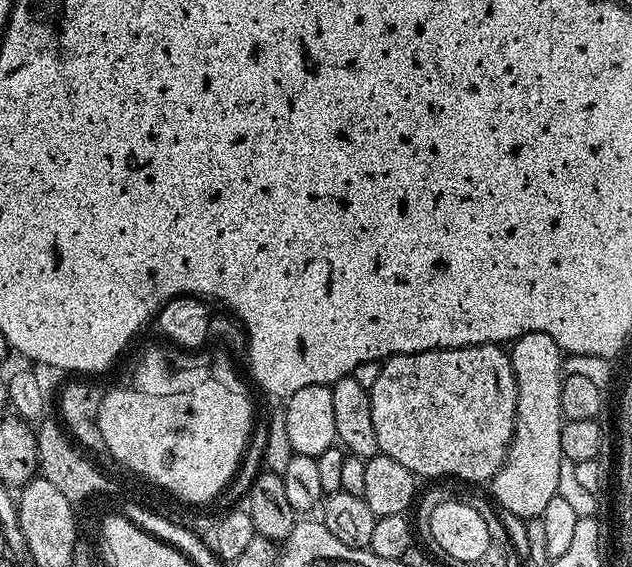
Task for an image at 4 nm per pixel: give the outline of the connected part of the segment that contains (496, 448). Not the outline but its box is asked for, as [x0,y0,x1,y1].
[370,344,516,482]

